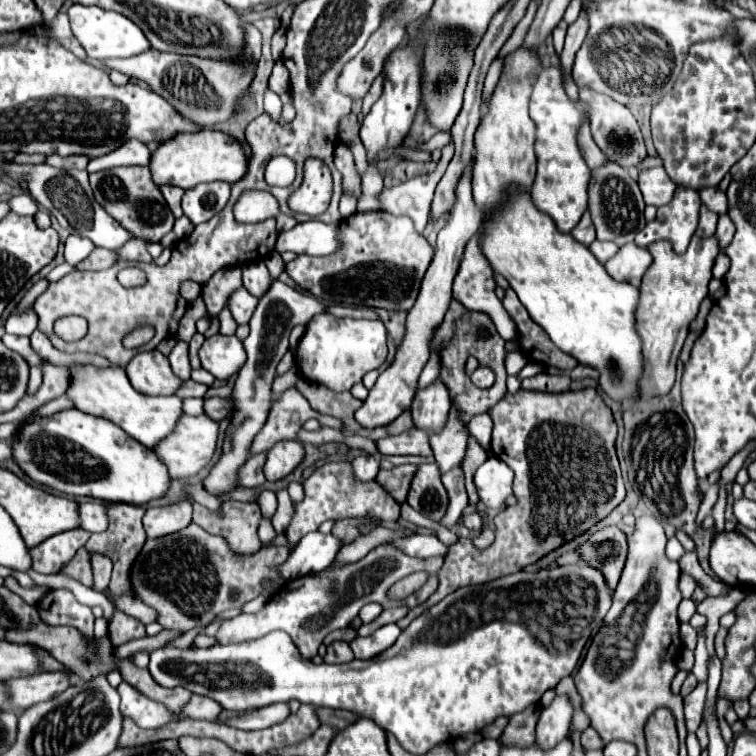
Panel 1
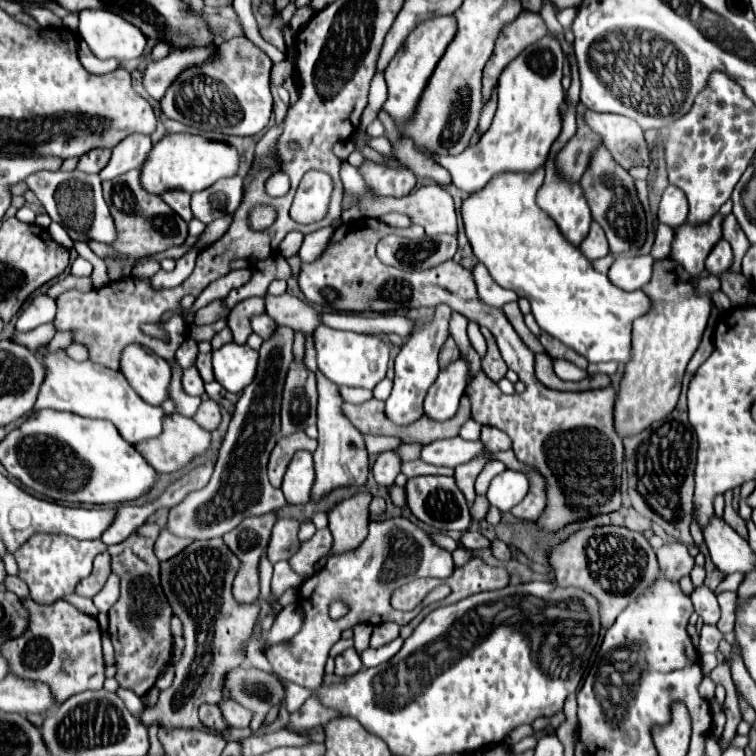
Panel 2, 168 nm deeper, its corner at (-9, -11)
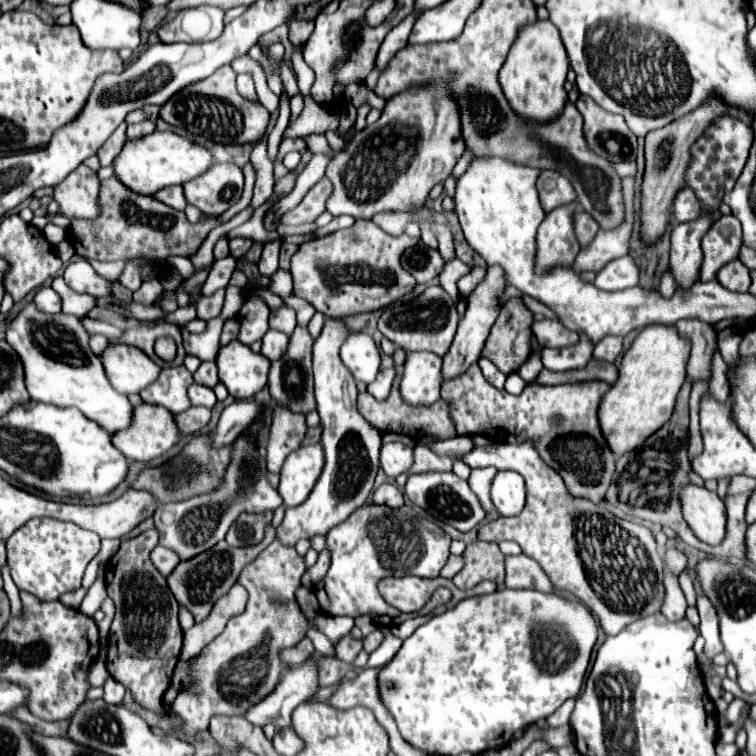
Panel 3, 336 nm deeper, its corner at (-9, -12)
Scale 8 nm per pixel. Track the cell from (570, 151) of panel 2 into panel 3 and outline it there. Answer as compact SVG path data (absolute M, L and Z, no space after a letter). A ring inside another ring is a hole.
M554 170L540 172L536 190L538 190L538 198L546 214L552 212L552 208L558 208L560 204L576 202L576 192L572 184L568 182L568 178L564 178L560 172L554 172Z

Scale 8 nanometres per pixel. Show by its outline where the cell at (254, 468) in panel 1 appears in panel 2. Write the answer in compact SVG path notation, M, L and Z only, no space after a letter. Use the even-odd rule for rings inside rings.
M298 431L296 435L278 439L278 443L270 455L270 463L268 463L268 479L270 479L272 487L280 487L286 465L290 463L292 455L300 449L314 453L316 451L316 439L310 439L304 431Z

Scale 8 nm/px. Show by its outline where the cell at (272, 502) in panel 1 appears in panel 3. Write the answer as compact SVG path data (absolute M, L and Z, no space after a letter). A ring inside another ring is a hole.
M278 540L264 548L256 560L244 566L238 580L238 584L248 590L244 612L232 616L224 632L190 660L192 688L188 688L188 692L180 692L174 700L174 710L180 720L184 720L182 730L186 734L206 732L212 716L236 712L236 706L246 706L248 712L248 708L256 706L264 696L268 696L268 692L272 692L272 688L276 688L282 672L288 668L288 664L280 660L280 652L304 640L310 626L294 598L304 570L304 558L298 556L294 548L284 548Z

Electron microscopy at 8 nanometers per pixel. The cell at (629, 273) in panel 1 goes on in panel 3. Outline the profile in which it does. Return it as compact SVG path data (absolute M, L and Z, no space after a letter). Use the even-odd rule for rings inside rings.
M630 256L616 258L608 262L594 280L594 286L600 290L624 290L638 284L638 266Z

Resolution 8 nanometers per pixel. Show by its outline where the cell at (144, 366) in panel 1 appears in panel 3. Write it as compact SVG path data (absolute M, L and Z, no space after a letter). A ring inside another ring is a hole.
M110 344L100 354L104 372L120 394L138 394L156 380L160 368L138 348L128 344Z

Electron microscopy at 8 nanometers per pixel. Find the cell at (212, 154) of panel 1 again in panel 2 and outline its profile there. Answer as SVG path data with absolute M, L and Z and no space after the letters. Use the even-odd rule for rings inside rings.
M178 133L178 135L164 137L152 147L146 163L140 169L140 181L142 181L142 187L154 195L162 195L164 191L172 191L172 189L196 193L196 191L208 189L218 179L236 175L238 165L240 165L240 155L234 147L226 143L210 141L200 135Z

